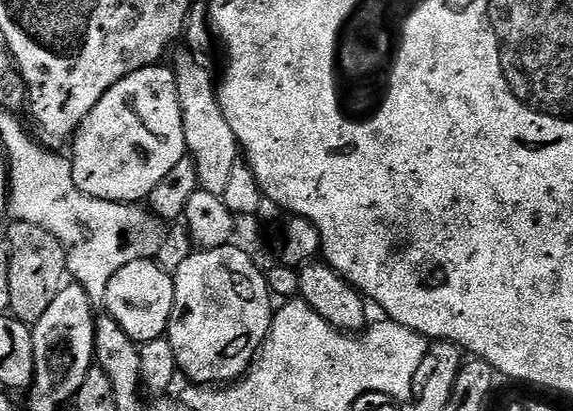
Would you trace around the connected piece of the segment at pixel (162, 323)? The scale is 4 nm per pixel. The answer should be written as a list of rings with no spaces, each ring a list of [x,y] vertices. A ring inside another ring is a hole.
[[[156,259],[140,260],[123,266],[123,270],[119,270],[119,274],[115,274],[111,282],[107,282],[103,297],[104,311],[108,316],[115,318],[115,322],[123,326],[126,334],[142,345],[168,333],[169,319],[175,306],[173,277],[168,271],[165,273],[157,263]]]

